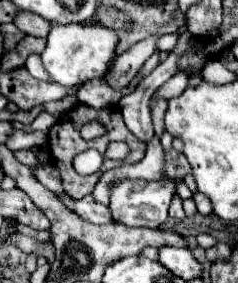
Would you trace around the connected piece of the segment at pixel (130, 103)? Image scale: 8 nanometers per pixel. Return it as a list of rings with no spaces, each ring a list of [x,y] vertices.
[[[185,31],[175,47],[175,53],[169,53],[165,57],[163,63],[159,63],[139,85],[137,89],[123,97],[119,101],[119,107],[123,111],[123,119],[125,125],[129,127],[129,131],[133,135],[137,135],[141,141],[149,141],[153,137],[153,123],[151,123],[151,109],[149,109],[149,101],[153,97],[153,93],[165,83],[169,81],[175,71],[177,71],[177,61],[179,61],[179,53],[185,53],[187,47],[191,47],[193,37],[189,31]]]

